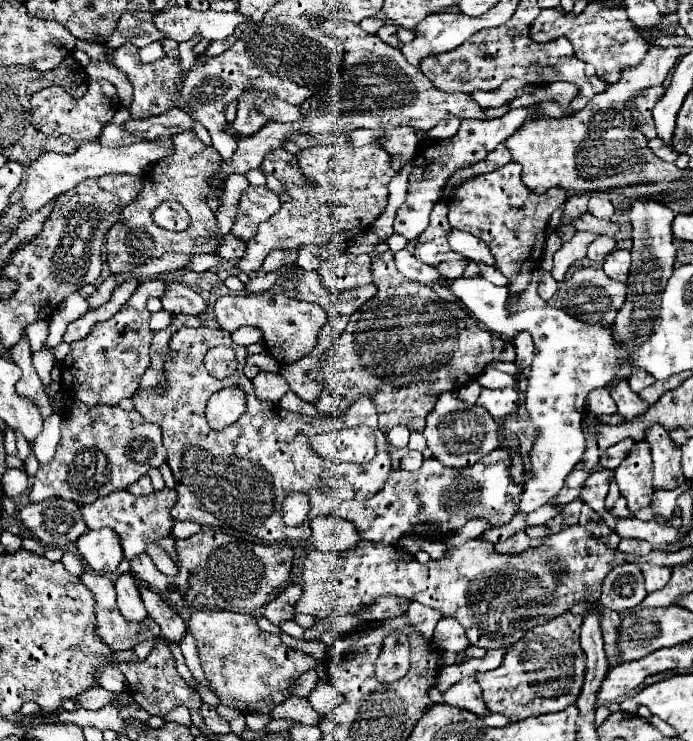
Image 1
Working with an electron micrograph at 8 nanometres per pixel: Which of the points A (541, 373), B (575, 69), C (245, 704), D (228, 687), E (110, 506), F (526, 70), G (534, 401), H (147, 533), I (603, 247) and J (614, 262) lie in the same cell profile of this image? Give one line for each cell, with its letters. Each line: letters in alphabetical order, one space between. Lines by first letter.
A G
B F
C D
E H
I
J

